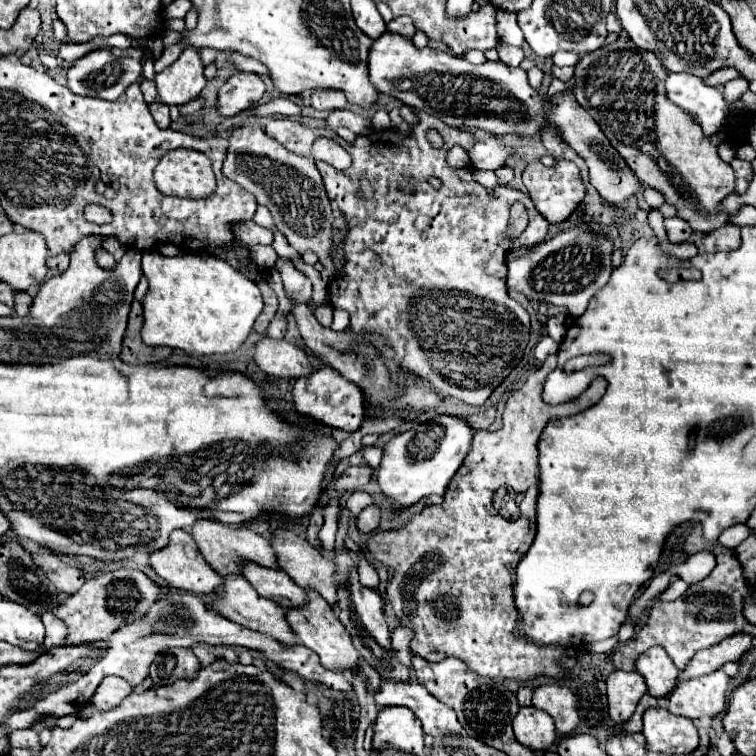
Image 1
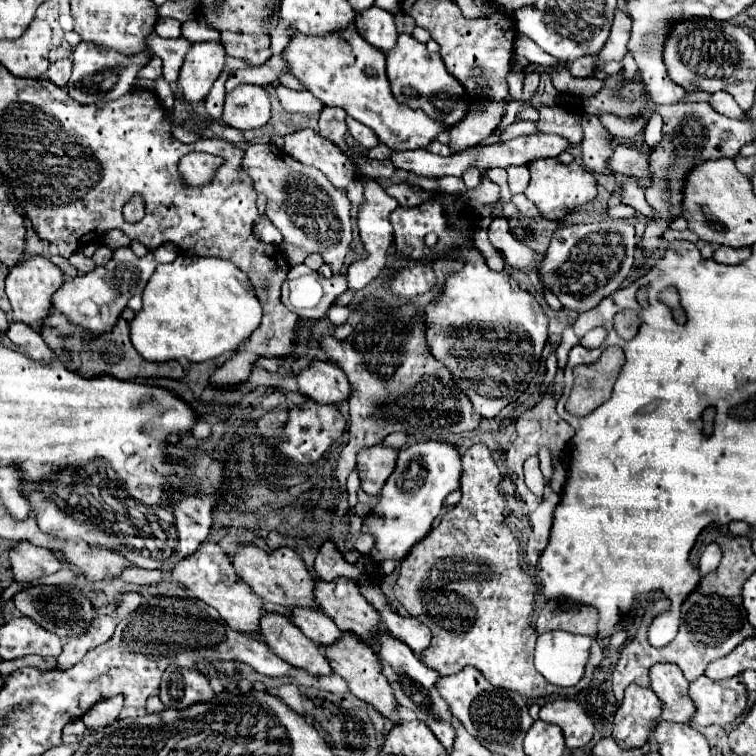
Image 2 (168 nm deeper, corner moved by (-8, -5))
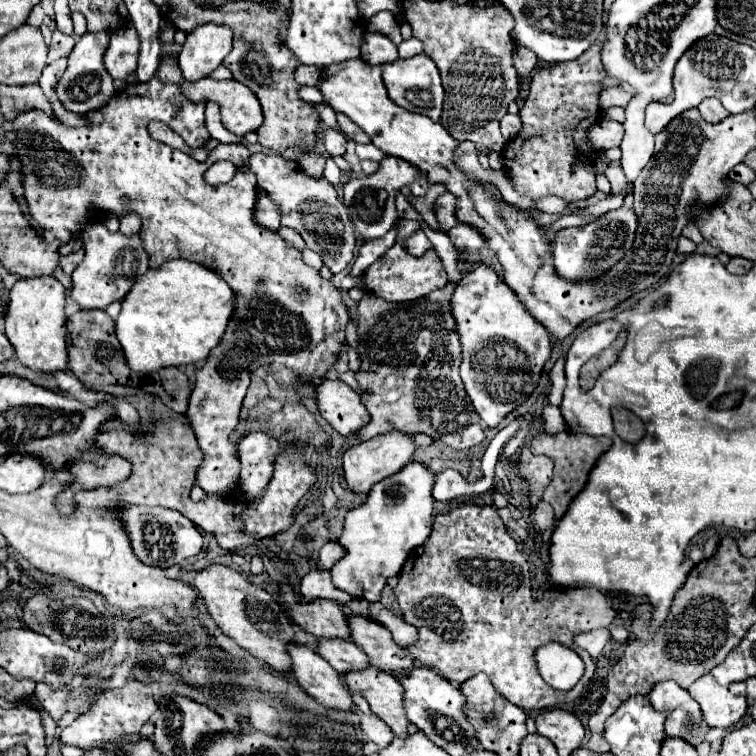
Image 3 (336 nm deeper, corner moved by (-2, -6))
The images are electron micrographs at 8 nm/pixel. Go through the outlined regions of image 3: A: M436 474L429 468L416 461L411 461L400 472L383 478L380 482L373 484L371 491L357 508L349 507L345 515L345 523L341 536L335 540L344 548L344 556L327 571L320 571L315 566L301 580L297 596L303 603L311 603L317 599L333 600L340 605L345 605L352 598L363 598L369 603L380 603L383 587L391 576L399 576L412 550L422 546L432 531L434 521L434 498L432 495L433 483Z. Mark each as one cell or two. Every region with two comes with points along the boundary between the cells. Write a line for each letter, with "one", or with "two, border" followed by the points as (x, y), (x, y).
A: two, border (330, 570), (331, 582), (352, 597)

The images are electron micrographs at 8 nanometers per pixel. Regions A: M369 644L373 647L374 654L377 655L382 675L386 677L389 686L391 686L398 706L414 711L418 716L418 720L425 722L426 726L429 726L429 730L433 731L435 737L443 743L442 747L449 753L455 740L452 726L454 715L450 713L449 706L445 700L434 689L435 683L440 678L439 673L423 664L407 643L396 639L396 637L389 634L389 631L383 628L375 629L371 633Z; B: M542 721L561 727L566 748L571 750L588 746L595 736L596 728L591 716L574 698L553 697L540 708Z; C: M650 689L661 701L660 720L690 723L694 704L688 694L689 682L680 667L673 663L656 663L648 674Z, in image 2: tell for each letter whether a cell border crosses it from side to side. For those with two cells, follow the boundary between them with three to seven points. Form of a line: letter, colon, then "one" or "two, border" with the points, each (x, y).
A: one
B: one
C: one

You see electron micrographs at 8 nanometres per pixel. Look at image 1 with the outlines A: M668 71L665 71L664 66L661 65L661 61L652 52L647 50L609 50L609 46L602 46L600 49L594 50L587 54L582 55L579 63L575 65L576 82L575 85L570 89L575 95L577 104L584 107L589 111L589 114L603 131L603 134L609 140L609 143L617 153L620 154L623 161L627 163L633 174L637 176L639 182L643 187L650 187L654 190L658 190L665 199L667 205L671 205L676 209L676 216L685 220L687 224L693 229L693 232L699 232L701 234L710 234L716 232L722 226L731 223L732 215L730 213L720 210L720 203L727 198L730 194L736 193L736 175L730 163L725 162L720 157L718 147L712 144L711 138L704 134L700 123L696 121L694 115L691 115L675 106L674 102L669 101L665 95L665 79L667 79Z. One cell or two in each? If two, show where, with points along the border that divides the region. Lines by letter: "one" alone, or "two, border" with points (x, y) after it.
A: one

